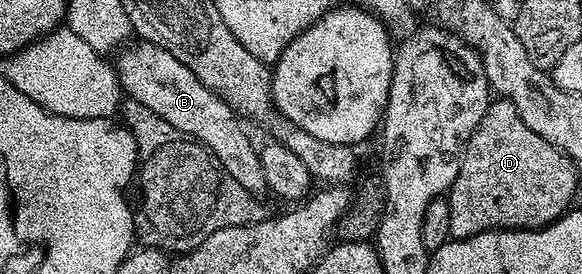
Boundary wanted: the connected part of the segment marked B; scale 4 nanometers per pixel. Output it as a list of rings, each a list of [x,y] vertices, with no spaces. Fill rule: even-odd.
[[[144,41],[140,42],[136,49],[131,48],[126,48],[121,53],[123,55],[115,65],[124,94],[154,110],[159,117],[175,125],[180,132],[191,135],[193,139],[204,144],[219,157],[227,173],[231,174],[239,185],[256,195],[265,193],[268,186],[260,152],[243,129],[242,120],[234,108],[213,90],[207,89],[199,81],[199,77],[169,50]]]

